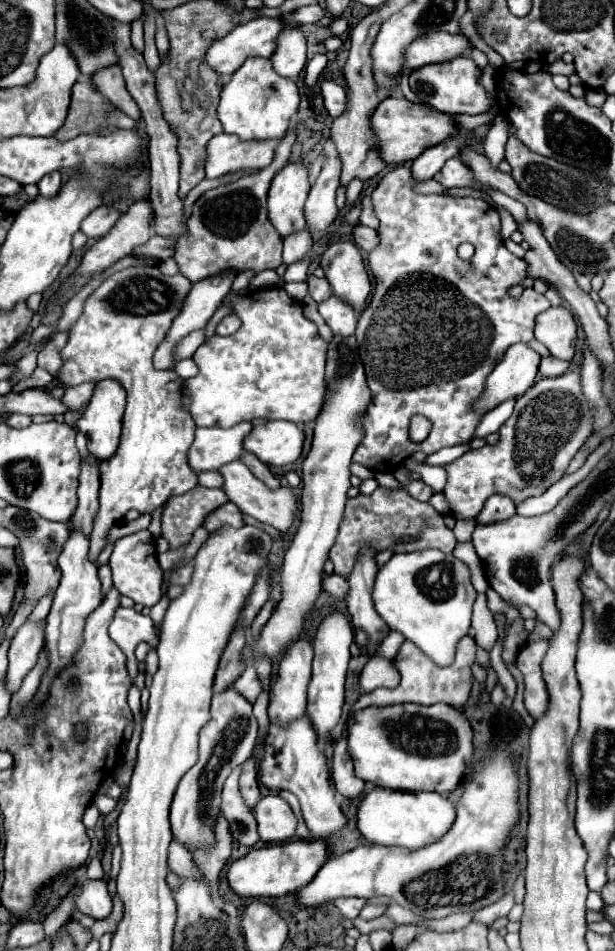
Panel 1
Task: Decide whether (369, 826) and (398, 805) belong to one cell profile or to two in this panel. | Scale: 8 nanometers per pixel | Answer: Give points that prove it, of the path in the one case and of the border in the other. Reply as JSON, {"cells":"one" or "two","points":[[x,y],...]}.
{"cells":"one","points":[[384,817]]}

